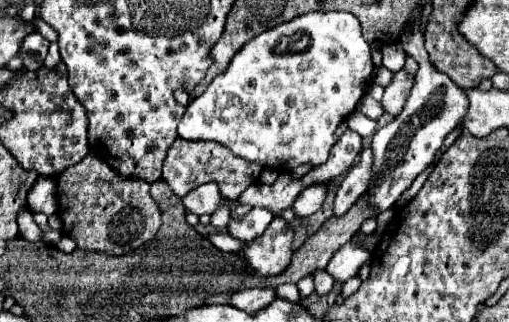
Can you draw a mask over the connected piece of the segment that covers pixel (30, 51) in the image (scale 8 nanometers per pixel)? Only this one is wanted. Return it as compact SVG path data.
M38 31L28 33L18 51L18 57L24 61L24 69L28 69L28 71L40 69L44 63L44 57L48 53L48 45L50 43Z

